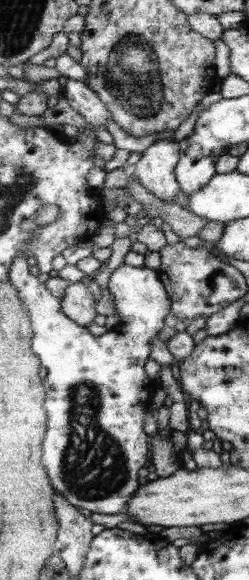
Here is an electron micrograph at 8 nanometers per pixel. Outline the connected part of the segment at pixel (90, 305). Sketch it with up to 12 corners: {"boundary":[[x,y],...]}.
{"boundary":[[70,283],[61,310],[79,326],[96,318],[88,286]]}

